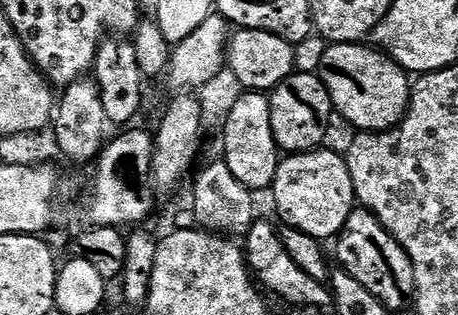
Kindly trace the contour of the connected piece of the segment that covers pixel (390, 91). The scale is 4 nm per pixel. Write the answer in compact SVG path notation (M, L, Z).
M365 43L330 44L319 76L333 100L333 108L357 131L384 131L400 125L409 111L411 77L392 57Z

